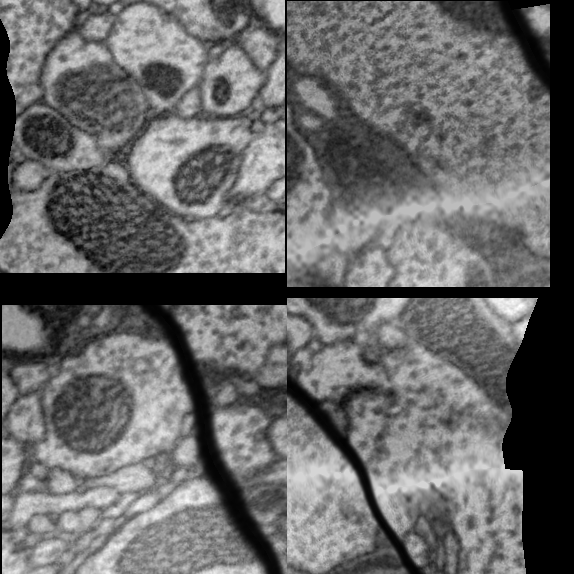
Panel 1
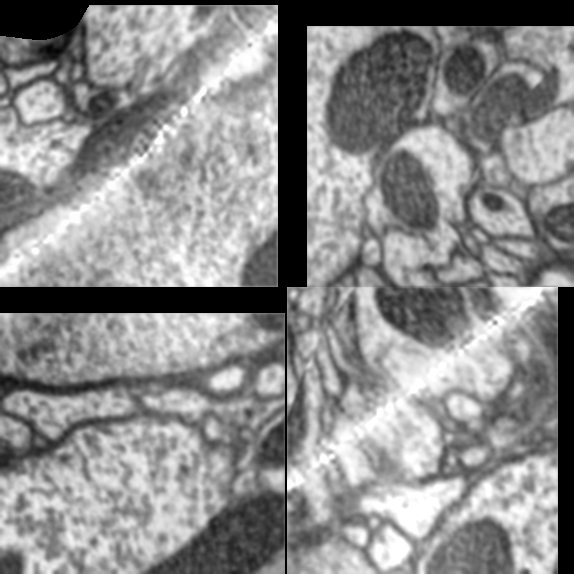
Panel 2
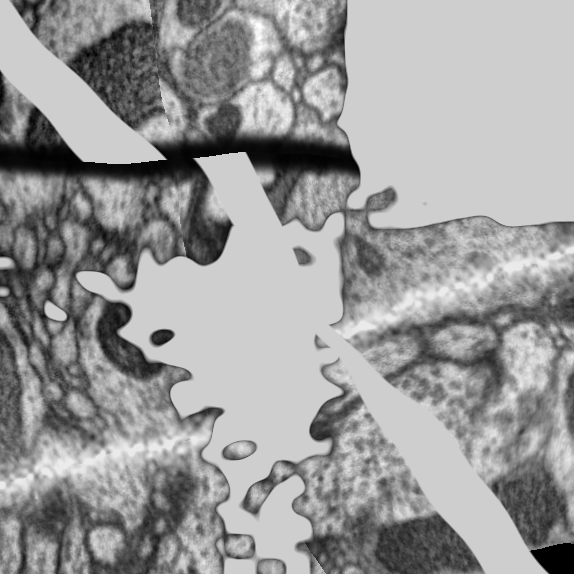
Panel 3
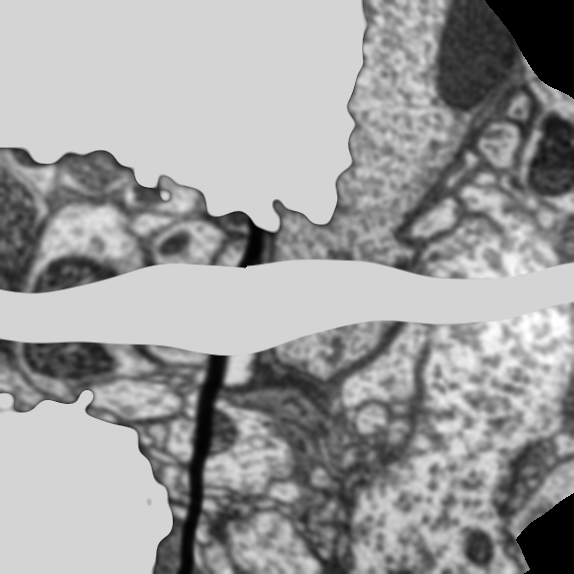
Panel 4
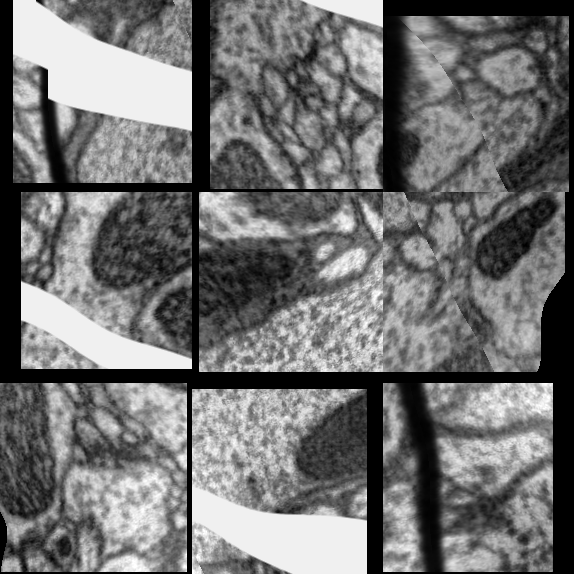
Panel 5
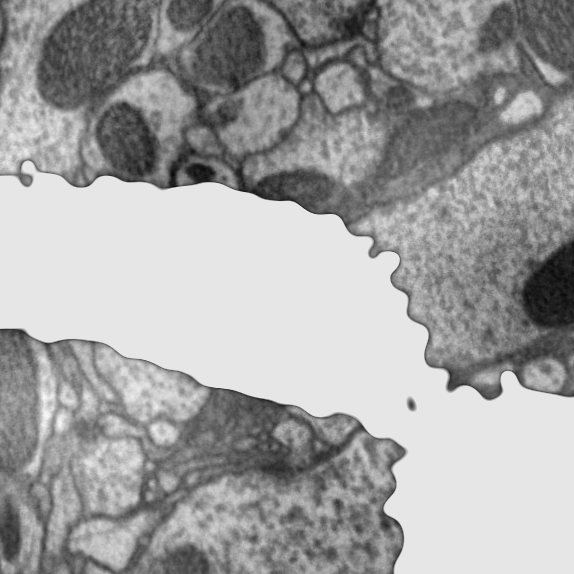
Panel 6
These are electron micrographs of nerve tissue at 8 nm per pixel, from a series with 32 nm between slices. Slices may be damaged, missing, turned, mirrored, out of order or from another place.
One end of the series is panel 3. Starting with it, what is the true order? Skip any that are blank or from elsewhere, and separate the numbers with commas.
3, 1, 5, 4, 6, 2

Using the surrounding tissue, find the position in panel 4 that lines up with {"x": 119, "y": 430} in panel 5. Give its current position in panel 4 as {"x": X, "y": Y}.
{"x": 215, "y": 500}

